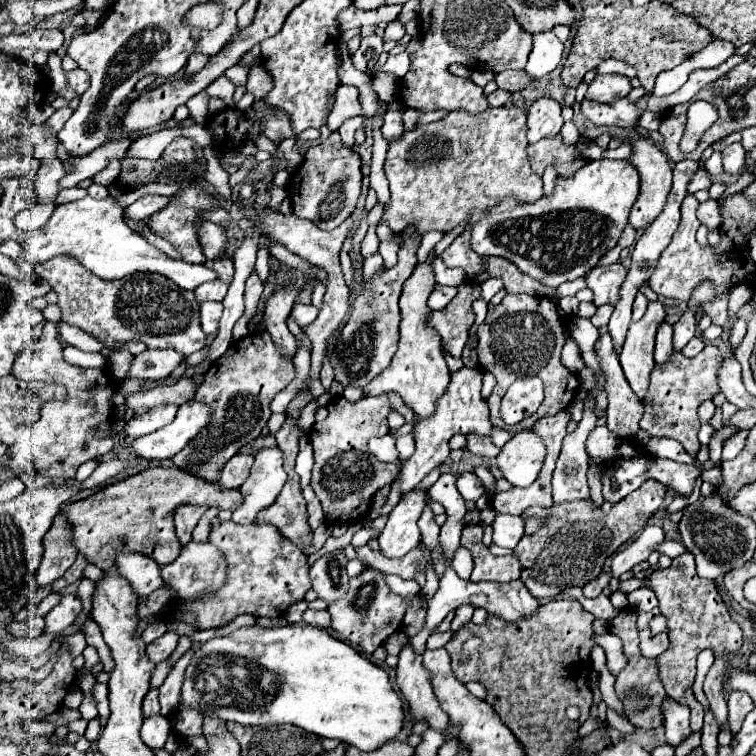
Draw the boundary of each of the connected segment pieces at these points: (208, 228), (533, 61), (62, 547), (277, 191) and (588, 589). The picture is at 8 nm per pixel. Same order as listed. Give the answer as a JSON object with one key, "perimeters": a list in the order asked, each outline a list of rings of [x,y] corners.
{"perimeters":[[[[204,222],[202,228],[198,230],[198,240],[200,240],[202,252],[208,260],[218,260],[218,258],[226,256],[228,238],[220,226],[216,226],[212,222]]],[[[554,32],[534,34],[534,48],[530,52],[526,72],[534,78],[542,78],[558,68],[564,54],[564,44],[554,36]]],[[[62,512],[56,514],[50,530],[42,540],[42,546],[44,546],[44,558],[36,574],[38,586],[52,584],[74,564],[78,556],[78,550],[72,546],[72,524],[68,522],[68,518],[62,516]]],[[[273,185],[271,188],[269,188],[268,191],[271,194],[271,201],[270,201],[269,206],[271,208],[274,208],[274,210],[279,211],[281,203],[288,196],[286,190],[284,188],[279,188]]],[[[604,570],[596,580],[588,582],[588,586],[584,586],[584,588],[582,588],[584,596],[586,596],[586,598],[594,598],[594,596],[598,596],[598,594],[608,586],[608,582],[610,582],[608,578],[610,578],[610,576],[608,576],[608,572]]]]}

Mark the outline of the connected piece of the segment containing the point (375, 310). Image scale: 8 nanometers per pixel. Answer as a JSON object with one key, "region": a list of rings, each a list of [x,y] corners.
{"region":[[[414,234],[412,240],[408,240],[400,252],[398,252],[398,264],[390,270],[384,270],[380,276],[374,276],[370,286],[364,286],[362,292],[356,296],[352,304],[352,314],[342,328],[340,340],[336,342],[336,350],[330,356],[336,380],[346,386],[360,386],[364,388],[376,374],[380,374],[392,360],[396,346],[398,346],[398,324],[400,324],[400,310],[398,310],[398,298],[402,292],[404,280],[412,274],[416,266],[416,250],[420,244],[420,234]]]}

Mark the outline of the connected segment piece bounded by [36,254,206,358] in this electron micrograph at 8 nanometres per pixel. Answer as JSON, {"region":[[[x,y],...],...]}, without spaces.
{"region":[[[64,254],[64,258],[42,262],[36,266],[36,272],[46,278],[58,294],[62,322],[94,334],[108,348],[114,348],[116,342],[138,340],[148,348],[172,348],[188,358],[192,352],[206,346],[206,334],[200,326],[200,308],[194,292],[180,290],[180,286],[168,278],[140,272],[122,280],[102,280],[90,274],[90,270],[84,270],[76,258],[68,258],[68,254]]]}

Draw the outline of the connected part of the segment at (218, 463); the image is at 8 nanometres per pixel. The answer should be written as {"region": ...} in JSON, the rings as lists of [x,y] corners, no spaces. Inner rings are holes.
{"region":[[[252,332],[242,340],[232,342],[232,346],[226,350],[226,354],[220,358],[220,362],[214,362],[210,366],[210,370],[204,376],[202,386],[196,392],[196,402],[204,402],[206,406],[210,406],[214,418],[212,422],[180,452],[174,456],[174,464],[190,474],[196,474],[200,478],[208,478],[210,482],[218,482],[220,476],[220,468],[248,442],[252,442],[254,438],[260,436],[262,428],[266,426],[268,418],[270,418],[270,402],[274,400],[274,396],[284,390],[292,380],[296,378],[296,368],[292,358],[284,358],[280,354],[280,348],[276,346],[276,342],[270,338],[268,332]]]}

